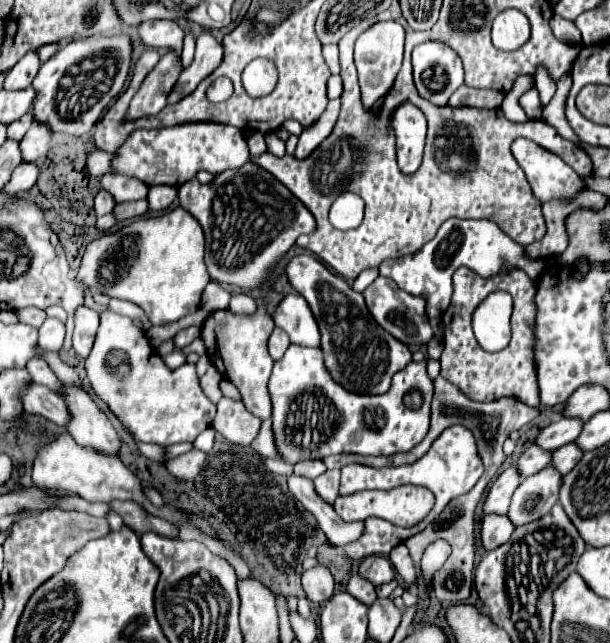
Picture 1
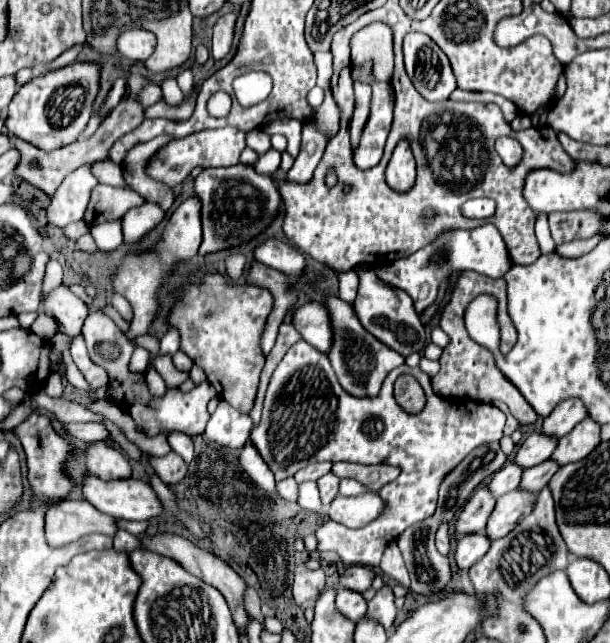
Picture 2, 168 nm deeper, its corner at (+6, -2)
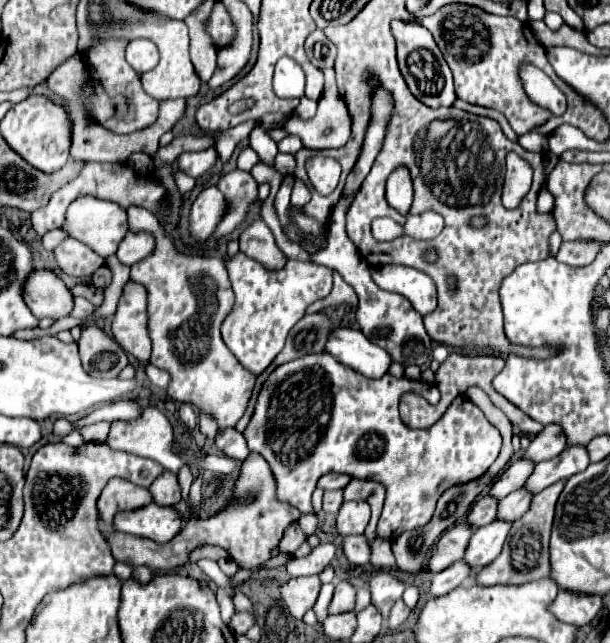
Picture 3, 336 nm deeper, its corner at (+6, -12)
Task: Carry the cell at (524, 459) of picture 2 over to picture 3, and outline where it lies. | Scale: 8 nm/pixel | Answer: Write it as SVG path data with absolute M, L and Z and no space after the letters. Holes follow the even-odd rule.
M524 458L514 460L514 462L496 478L490 494L500 500L500 498L508 496L510 492L522 488L522 486L526 484L528 476L534 472L534 466L536 466L536 464L532 464L532 460L524 460Z

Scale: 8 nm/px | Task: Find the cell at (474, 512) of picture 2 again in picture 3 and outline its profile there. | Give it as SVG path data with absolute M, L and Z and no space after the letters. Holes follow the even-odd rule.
M466 520L458 522L454 528L444 532L440 536L440 540L436 542L432 558L428 560L428 570L440 572L440 570L448 568L450 564L454 564L456 560L462 560L464 552L468 548L468 540L472 538L472 532L474 532L474 528L468 528Z

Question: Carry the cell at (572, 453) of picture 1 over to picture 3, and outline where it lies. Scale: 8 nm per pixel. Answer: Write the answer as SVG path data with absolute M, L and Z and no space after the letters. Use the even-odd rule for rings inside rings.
M520 488L520 490L508 494L498 504L498 518L500 520L510 520L510 522L518 520L530 508L532 498L534 498L534 494L530 494L526 488Z

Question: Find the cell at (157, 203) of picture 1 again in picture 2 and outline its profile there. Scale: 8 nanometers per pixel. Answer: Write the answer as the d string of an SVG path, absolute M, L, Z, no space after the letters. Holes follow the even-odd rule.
M144 202L138 208L128 210L122 216L124 244L138 244L150 230L154 230L164 218L164 212L154 202Z

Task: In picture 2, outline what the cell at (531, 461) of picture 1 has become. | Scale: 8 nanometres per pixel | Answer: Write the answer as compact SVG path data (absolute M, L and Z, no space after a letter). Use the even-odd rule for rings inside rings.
M508 462L504 468L500 468L488 482L488 490L492 492L494 498L504 496L510 490L516 490L518 482L520 482L520 466L516 466L514 462Z

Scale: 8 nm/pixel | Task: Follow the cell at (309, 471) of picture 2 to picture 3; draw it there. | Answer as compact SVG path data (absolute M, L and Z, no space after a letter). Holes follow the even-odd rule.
M332 472L332 474L324 474L318 480L316 486L322 488L322 490L336 490L336 488L344 488L348 484L348 480L350 480L348 474L336 474L336 472Z

